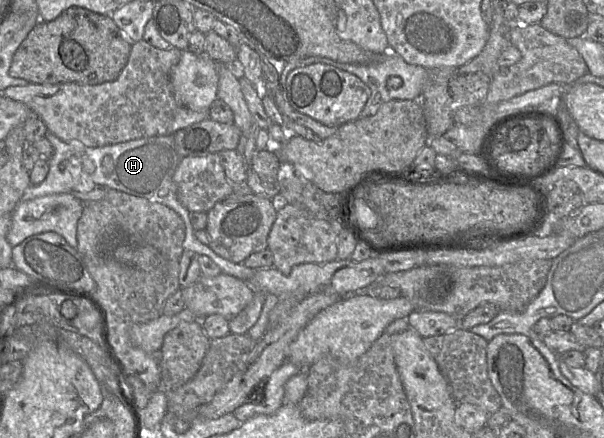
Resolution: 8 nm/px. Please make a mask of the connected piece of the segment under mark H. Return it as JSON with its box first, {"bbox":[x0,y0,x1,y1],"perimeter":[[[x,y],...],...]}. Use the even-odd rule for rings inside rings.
{"bbox":[69,135,256,281],"perimeter":[[[173,135],[146,137],[95,148],[85,147],[77,140],[71,140],[69,144],[74,147],[73,157],[70,158],[70,161],[74,164],[73,174],[74,169],[77,169],[77,181],[80,184],[94,182],[97,185],[143,197],[171,208],[184,224],[185,236],[182,245],[184,250],[209,257],[220,267],[223,273],[243,281],[248,281],[254,276],[256,269],[246,267],[243,263],[233,263],[222,258],[213,252],[208,245],[202,244],[194,236],[194,229],[189,216],[190,211],[180,203],[177,195],[177,185],[173,180],[174,172],[182,158],[176,150]],[[79,163],[82,178],[78,178]]]}

